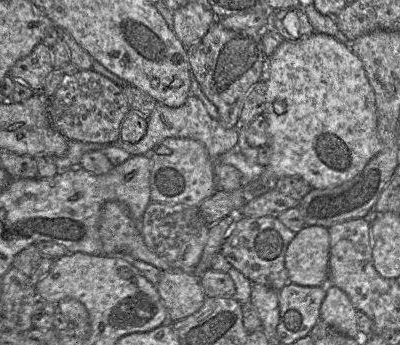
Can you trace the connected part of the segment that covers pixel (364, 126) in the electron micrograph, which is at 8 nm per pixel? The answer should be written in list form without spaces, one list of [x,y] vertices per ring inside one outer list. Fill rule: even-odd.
[[[314,32],[297,41],[284,39],[268,59],[265,59],[264,54],[261,80],[267,84],[263,115],[268,124],[270,161],[253,183],[234,191],[217,189],[198,206],[208,225],[213,225],[228,215],[238,215],[249,199],[275,188],[276,181],[281,177],[300,176],[314,189],[338,186],[359,174],[381,149],[375,93],[363,62],[350,47],[334,37]]]

